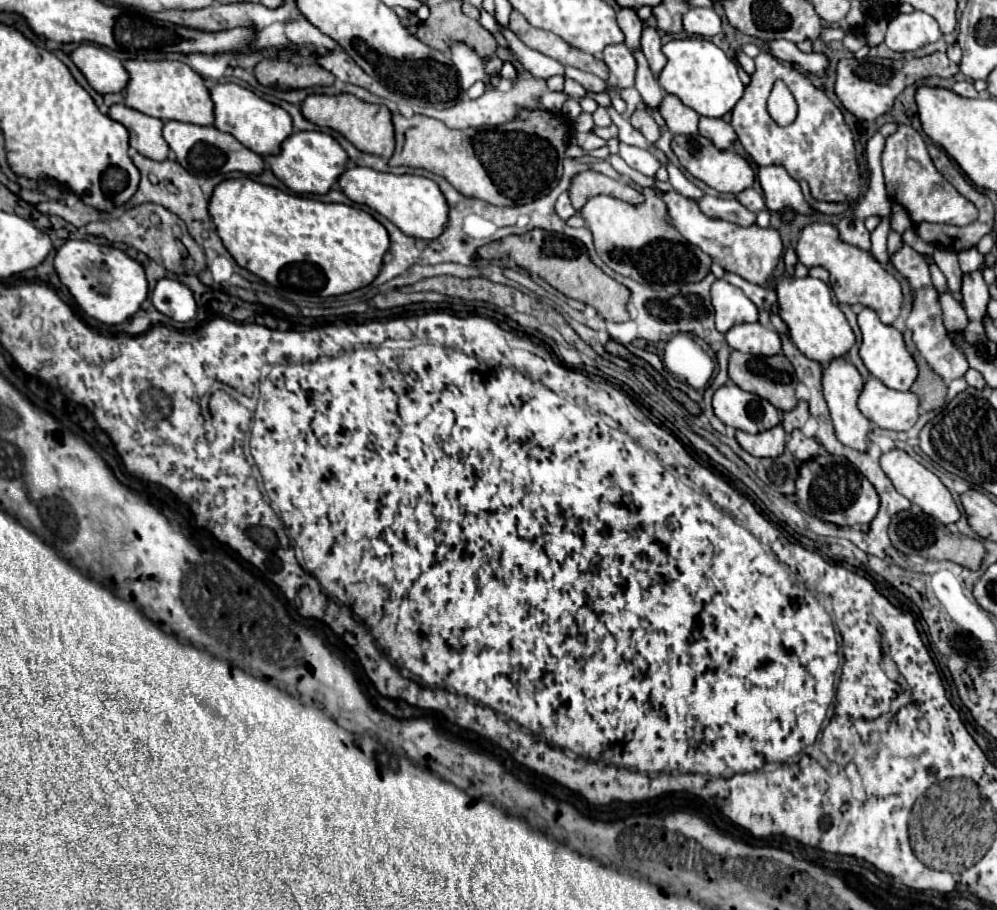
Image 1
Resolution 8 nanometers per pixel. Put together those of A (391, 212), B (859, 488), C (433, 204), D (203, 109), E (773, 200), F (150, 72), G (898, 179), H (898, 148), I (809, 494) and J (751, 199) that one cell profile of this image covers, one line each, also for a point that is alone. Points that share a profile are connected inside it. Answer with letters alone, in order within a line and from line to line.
A C
B I
D F
E
G H
J

